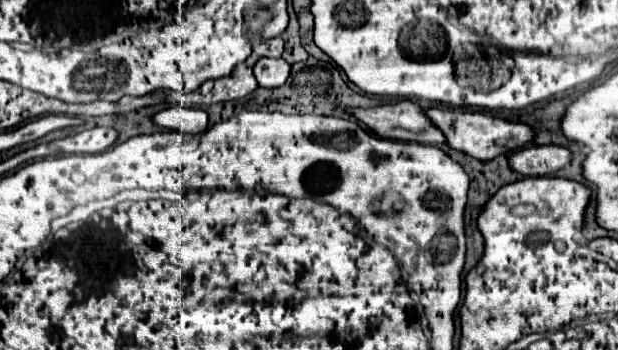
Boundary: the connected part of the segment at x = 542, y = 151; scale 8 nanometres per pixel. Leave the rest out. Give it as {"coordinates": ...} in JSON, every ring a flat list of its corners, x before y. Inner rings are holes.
{"coordinates":[[531,146,509,156,509,168,523,176,555,174,569,162,571,154,563,146]]}

